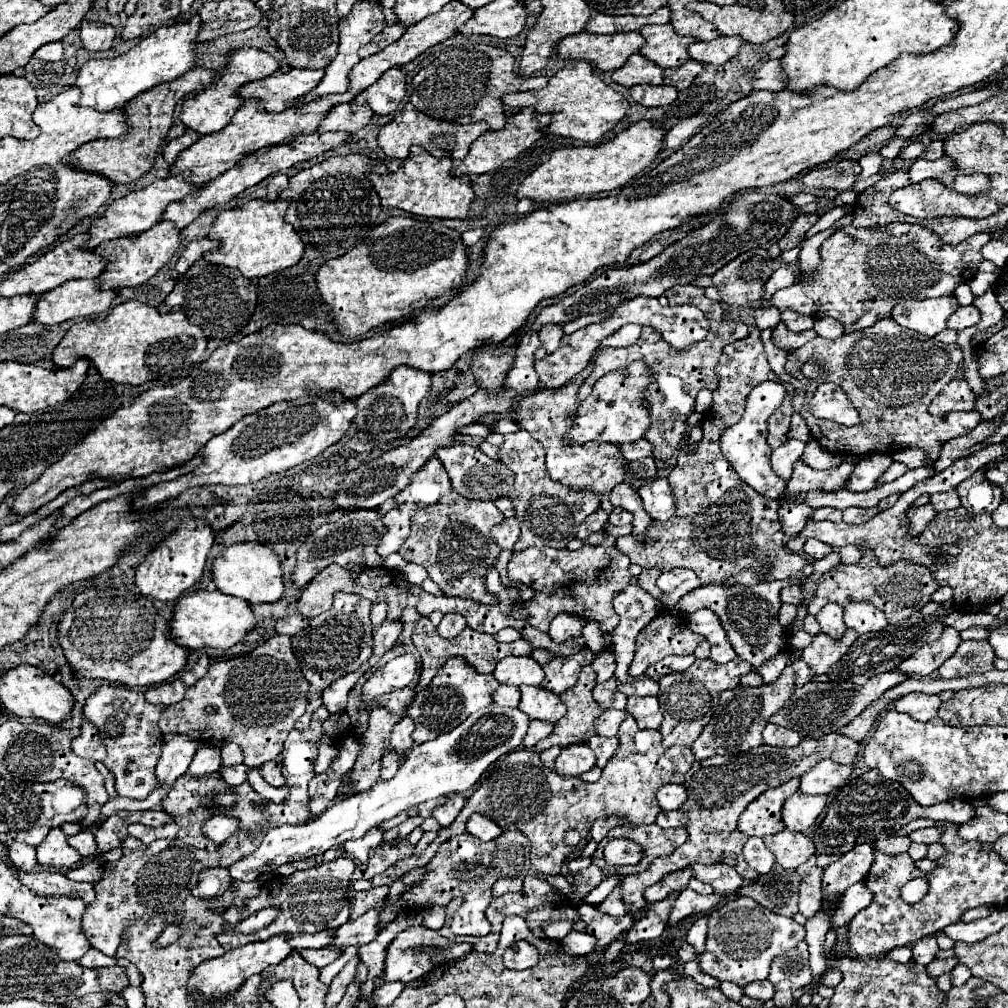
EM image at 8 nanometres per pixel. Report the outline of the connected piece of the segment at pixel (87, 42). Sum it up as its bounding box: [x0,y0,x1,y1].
[81,22,115,52]

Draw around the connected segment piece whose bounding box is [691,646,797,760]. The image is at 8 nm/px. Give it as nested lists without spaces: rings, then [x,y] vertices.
[[[787,646],[787,652],[791,654],[789,662],[787,662],[785,670],[781,672],[781,676],[773,684],[763,684],[759,688],[737,686],[737,688],[721,694],[711,722],[705,726],[701,736],[691,746],[697,760],[711,758],[715,754],[735,754],[735,752],[745,752],[745,750],[763,746],[761,730],[767,726],[769,716],[775,714],[779,708],[783,708],[785,700],[795,692],[795,672],[793,672],[791,664],[797,660],[797,656],[793,654],[793,650],[789,646]]]

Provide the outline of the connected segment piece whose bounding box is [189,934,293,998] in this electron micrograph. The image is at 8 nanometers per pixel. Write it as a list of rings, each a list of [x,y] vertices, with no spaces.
[[[277,934],[277,936],[271,936],[269,940],[251,942],[245,946],[239,946],[235,950],[229,950],[219,958],[201,962],[189,980],[189,990],[211,996],[211,998],[235,992],[245,982],[245,978],[249,978],[251,974],[261,974],[267,966],[275,966],[281,960],[285,960],[293,952],[293,948],[289,946],[289,938],[291,938],[289,934]]]

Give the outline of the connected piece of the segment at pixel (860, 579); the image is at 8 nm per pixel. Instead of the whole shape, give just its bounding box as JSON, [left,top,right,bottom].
[807,546,941,624]

